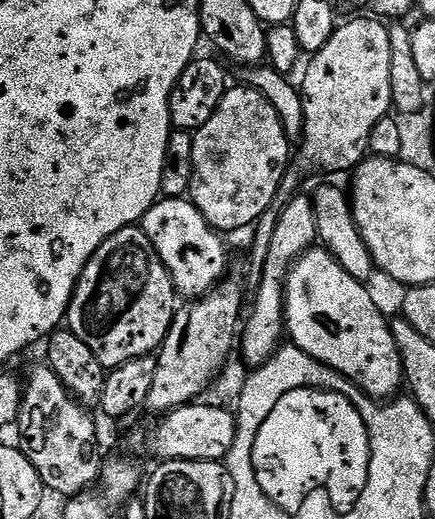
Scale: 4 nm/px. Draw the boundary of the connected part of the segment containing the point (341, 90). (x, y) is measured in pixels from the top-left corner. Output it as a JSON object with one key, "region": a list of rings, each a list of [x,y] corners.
{"region":[[[369,18],[342,21],[331,40],[327,40],[327,44],[323,44],[323,48],[319,48],[319,52],[308,59],[309,67],[305,70],[305,79],[299,82],[303,100],[303,132],[299,149],[303,165],[310,166],[313,170],[326,170],[329,174],[356,170],[369,154],[371,128],[375,128],[379,120],[390,117],[393,110],[391,40],[389,26],[384,21],[381,22],[372,22]]]}

